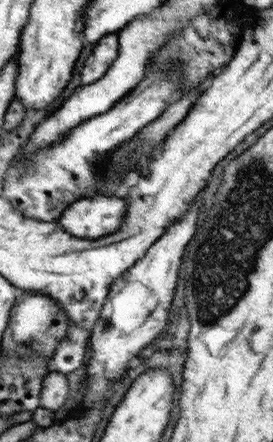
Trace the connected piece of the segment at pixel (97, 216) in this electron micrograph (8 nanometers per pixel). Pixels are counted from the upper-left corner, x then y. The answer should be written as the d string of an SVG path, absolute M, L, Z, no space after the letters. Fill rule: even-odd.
M97 194L72 202L57 223L77 238L96 239L118 231L126 216L122 198Z

